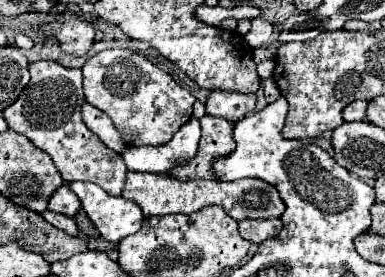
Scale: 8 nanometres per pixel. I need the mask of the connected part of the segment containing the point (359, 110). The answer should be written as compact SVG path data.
M352 101L344 109L344 121L362 121L366 115L366 107L368 107L368 101Z

